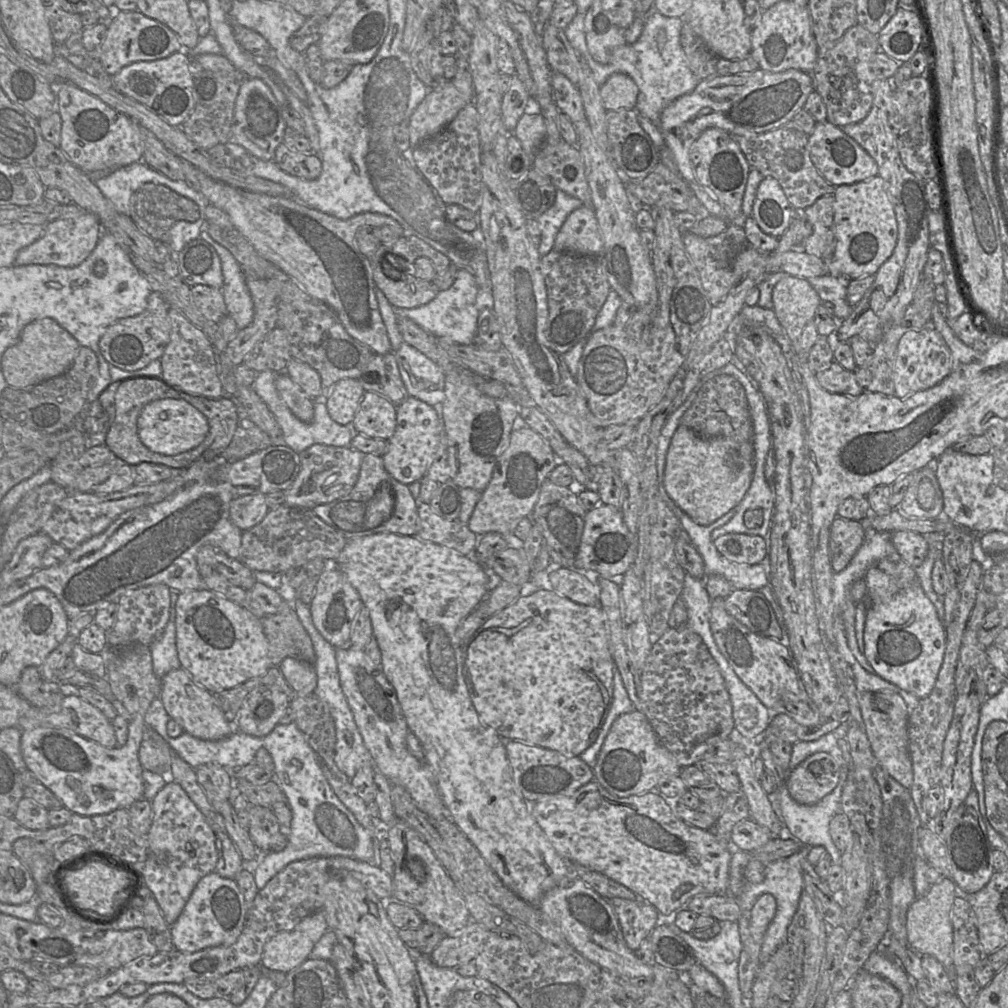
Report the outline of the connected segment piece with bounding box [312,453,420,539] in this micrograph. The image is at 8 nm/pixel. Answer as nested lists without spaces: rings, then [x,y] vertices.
[[[373,453],[364,455],[358,480],[348,494],[317,505],[312,510],[347,539],[382,532],[417,535],[419,531],[418,498],[412,496],[408,485],[397,481],[386,471],[382,456]]]

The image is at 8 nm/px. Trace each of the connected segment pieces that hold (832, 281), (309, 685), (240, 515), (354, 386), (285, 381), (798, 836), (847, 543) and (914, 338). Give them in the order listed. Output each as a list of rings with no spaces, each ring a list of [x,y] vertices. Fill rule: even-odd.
[[[826,274],[807,279],[816,290],[821,301],[829,300],[834,303],[834,316],[846,319],[852,312],[854,306],[847,301],[847,286],[851,279],[840,276]]]
[[[286,657],[278,668],[297,695],[306,696],[314,692],[317,685],[314,665],[297,658]]]
[[[261,493],[235,497],[230,503],[230,519],[242,532],[260,523],[268,511]]]
[[[358,379],[339,380],[325,400],[330,417],[338,424],[351,426],[364,393]]]
[[[285,371],[277,374],[275,387],[280,398],[299,420],[305,423],[312,422],[314,418],[314,401]]]
[[[838,782],[832,792],[813,805],[802,805],[793,800],[788,792],[786,784],[778,786],[775,791],[773,791],[773,793],[776,793],[776,797],[780,804],[781,822],[784,825],[785,832],[790,835],[790,838],[797,840],[803,846],[824,847],[827,853],[831,856],[833,864],[840,864],[842,853],[832,841],[829,825],[832,817],[841,808],[841,797],[845,783],[846,782]]]
[[[837,516],[829,535],[829,550],[834,572],[842,571],[863,544],[867,532],[865,522]]]
[[[932,325],[908,330],[899,339],[896,351],[893,372],[895,395],[899,398],[906,398],[915,392],[929,389],[947,377],[952,369],[951,349]]]

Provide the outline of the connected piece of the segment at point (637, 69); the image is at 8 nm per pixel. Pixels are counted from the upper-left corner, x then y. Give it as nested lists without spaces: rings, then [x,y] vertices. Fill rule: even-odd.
[[[652,11],[645,19],[642,33],[633,44],[626,43],[613,52],[609,63],[601,64],[593,59],[588,51],[584,31],[584,15],[577,13],[570,24],[564,29],[570,44],[591,68],[594,80],[601,87],[610,75],[623,73],[630,76],[636,83],[639,93],[635,110],[659,127],[662,111],[679,97],[692,92],[700,80],[690,69],[689,60],[680,43],[680,33],[685,23],[684,18],[666,17],[657,11]],[[661,30],[666,33],[666,43],[663,49],[658,48],[656,36]]]

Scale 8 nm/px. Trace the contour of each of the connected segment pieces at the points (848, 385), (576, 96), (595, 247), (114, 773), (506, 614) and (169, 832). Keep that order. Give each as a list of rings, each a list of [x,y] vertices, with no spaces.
[[[833,360],[825,369],[815,373],[817,381],[829,392],[858,396],[863,388],[858,383],[854,371],[847,370]]]
[[[558,72],[552,73],[551,85],[553,98],[559,111],[567,115],[573,124],[585,120],[586,115],[577,86]]]
[[[584,204],[567,217],[555,238],[554,249],[578,255],[597,256],[603,247],[594,210]]]
[[[141,715],[130,716],[128,739],[124,746],[107,748],[64,728],[36,727],[21,730],[20,747],[27,769],[31,771],[57,797],[65,808],[83,816],[108,814],[120,808],[129,808],[143,798],[143,767],[139,761],[139,748],[145,738],[145,720]]]
[[[545,589],[520,596],[514,603],[485,620],[464,649],[464,679],[472,704],[481,721],[493,728],[503,741],[514,740],[547,748],[566,757],[579,756],[596,740],[612,699],[615,667],[610,652],[609,625],[602,608],[599,605],[577,604],[553,590]]]
[[[168,780],[151,805],[148,853],[140,869],[140,880],[150,890],[165,921],[171,926],[182,913],[199,880],[216,869],[215,832],[184,789],[173,780]]]

